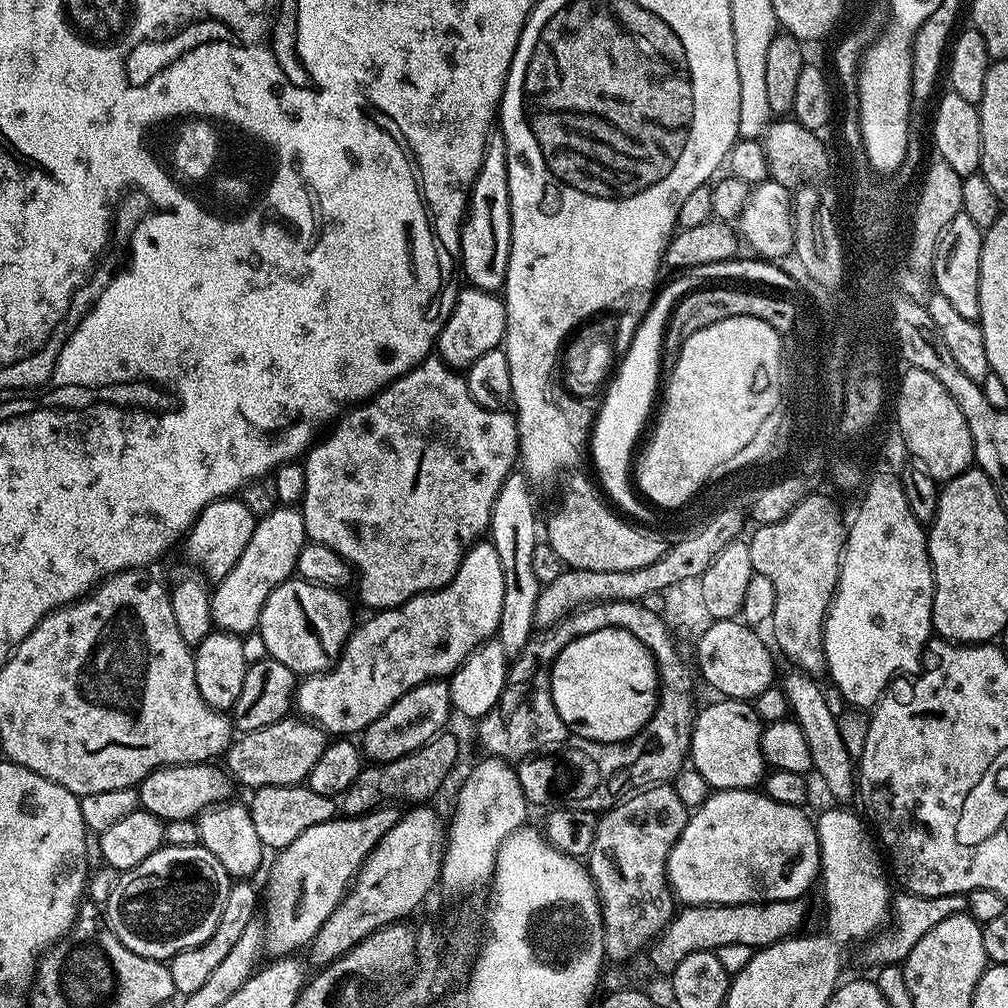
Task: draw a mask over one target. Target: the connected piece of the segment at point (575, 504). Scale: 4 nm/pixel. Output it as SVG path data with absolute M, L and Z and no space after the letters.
M580 474L569 475L563 481L565 484L560 492L560 505L557 506L556 513L546 520L547 543L550 548L552 544L557 558L565 560L569 569L627 572L650 566L668 553L669 541L647 532L649 529L639 523L629 522L623 515L615 516L604 505L605 497L601 489L595 483L592 485L586 477L576 475Z

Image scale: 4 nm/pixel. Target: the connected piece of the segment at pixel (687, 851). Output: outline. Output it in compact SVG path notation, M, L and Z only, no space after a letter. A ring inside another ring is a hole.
M729 788L727 790L716 790L709 795L708 800L698 809L695 809L688 817L688 824L682 830L682 834L678 838L678 842L673 846L672 853L670 854L670 858L668 859L668 882L674 893L675 899L679 901L681 905L689 906L689 905L737 905L737 904L754 904L757 902L767 902L767 901L775 901L775 900L788 900L788 901L799 901L801 899L804 891L807 890L808 887L811 886L812 883L817 883L818 877L821 875L822 869L820 867L820 839L818 838L818 834L816 833L815 823L810 819L808 820L808 816L804 813L805 809L803 807L795 808L794 806L790 806L789 804L783 804L782 802L778 802L777 800L771 800L770 797L767 796L763 791L760 790L745 790L742 788Z

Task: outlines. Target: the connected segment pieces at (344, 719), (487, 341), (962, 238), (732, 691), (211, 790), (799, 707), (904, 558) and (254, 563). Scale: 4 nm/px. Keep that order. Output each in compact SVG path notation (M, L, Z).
M477 542L464 553L460 571L442 588L413 596L399 608L385 608L372 614L364 625L357 627L348 638L340 659L326 672L309 675L299 685L294 697L299 715L324 729L336 738L348 738L379 719L396 700L411 688L447 677L467 660L470 653L497 635L504 614L504 600L508 596L508 574L499 550L491 542Z
M471 286L461 287L459 296L456 297L456 305L446 322L446 326L440 330L438 352L449 365L457 369L467 369L468 365L478 362L482 354L490 354L490 350L501 347L504 336L508 333L509 305L497 293L484 292L481 288Z
M961 210L954 218L954 222L946 226L936 247L936 257L930 269L930 280L938 295L947 298L954 306L954 310L962 314L962 318L974 321L980 319L980 267L983 241L983 231L974 226L973 220Z
M736 618L717 620L699 633L695 663L698 665L699 675L700 672L704 675L705 682L714 691L720 692L716 694L733 700L751 701L762 695L767 688L773 687L772 675L776 668L772 665L772 652L764 645L760 635L757 629L749 628Z
M212 762L202 764L174 764L171 768L159 768L150 773L138 785L140 808L159 816L161 821L191 820L205 810L231 801L234 780L223 767L215 768Z
M792 670L782 681L784 693L788 695L788 704L796 725L806 734L806 742L812 751L812 767L815 775L820 775L822 783L828 787L833 801L848 802L858 792L858 776L854 771L854 756L848 753L848 744L840 733L840 724L836 721L836 712L828 701L828 696L816 685L817 677L803 670Z
M881 475L875 477L871 484L863 489L864 501L856 512L856 517L850 520L850 527L846 532L846 543L840 562L840 587L836 589L831 608L828 609L828 616L824 619L824 658L826 661L827 675L832 675L836 688L856 708L875 709L881 697L888 691L893 680L901 674L916 674L921 671L920 655L924 652L924 643L928 635L933 635L932 612L936 598L936 576L932 572L932 560L928 556L928 538L925 525L914 518L910 510L910 502L906 502L904 485L895 475Z
M281 506L267 513L257 523L256 530L242 558L230 569L228 575L219 581L214 592L214 624L217 629L245 634L257 627L260 615L270 594L283 580L297 571L296 563L304 545L309 543L308 527L304 513L296 506Z

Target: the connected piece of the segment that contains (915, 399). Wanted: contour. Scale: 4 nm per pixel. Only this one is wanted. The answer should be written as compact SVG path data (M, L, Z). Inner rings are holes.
M913 367L907 371L900 380L900 393L896 396L895 427L905 439L909 457L918 462L919 467L925 468L937 482L953 480L974 464L970 426L950 390L946 390L934 374Z

